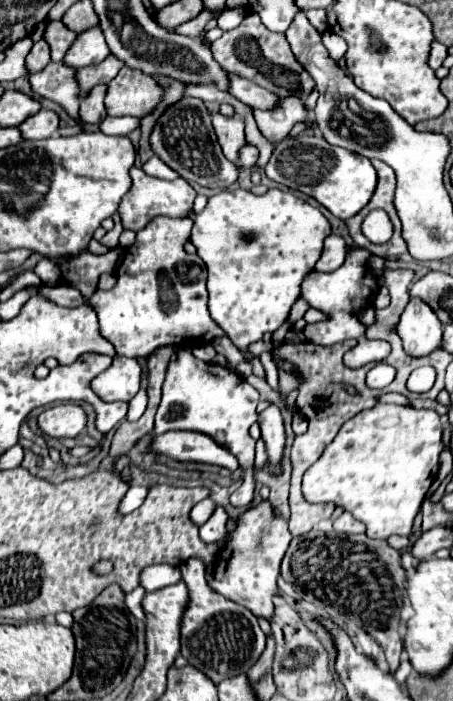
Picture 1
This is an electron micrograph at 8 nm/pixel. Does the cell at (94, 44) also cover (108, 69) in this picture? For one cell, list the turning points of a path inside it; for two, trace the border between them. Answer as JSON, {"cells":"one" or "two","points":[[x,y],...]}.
{"cells":"two","points":[[76,70],[89,67],[90,65],[97,65],[111,54]]}

